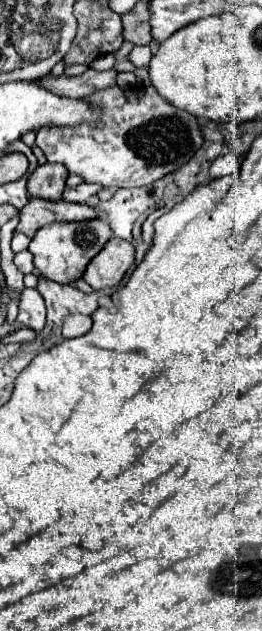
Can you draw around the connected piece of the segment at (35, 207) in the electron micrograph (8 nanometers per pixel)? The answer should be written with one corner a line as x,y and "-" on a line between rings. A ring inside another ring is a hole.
39,197
29,199
29,203
21,209
21,221
17,225
17,233
25,233
33,237
37,229
55,223
55,221
91,221
97,219
101,213
85,203
67,203
67,201
45,201

